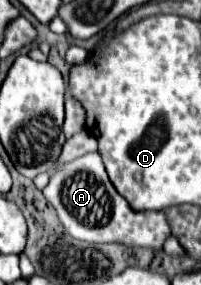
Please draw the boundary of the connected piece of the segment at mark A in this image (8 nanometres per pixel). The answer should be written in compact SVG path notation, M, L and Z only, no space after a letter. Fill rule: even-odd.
M89 152L61 170L57 170L43 190L45 198L53 204L63 222L65 230L91 244L125 244L129 248L151 248L161 250L165 240L171 236L171 228L165 212L157 210L133 210L127 200L109 184L99 152ZM99 214L99 216L97 216Z

